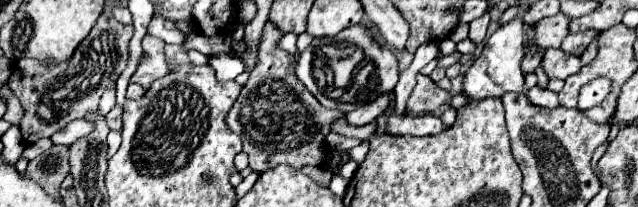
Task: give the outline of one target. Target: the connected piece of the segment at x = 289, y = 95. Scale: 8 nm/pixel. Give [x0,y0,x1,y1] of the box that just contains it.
[226,21,342,171]

